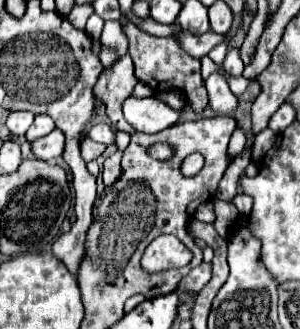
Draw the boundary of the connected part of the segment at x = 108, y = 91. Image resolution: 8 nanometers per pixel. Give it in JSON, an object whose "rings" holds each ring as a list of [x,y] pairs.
{"rings":[[[127,53],[111,68],[102,71],[93,89],[94,95],[99,96],[99,100],[105,104],[112,125],[130,136],[135,133],[135,130],[124,119],[122,103],[125,94],[133,92],[135,84],[137,78],[134,74],[133,61]]]}

